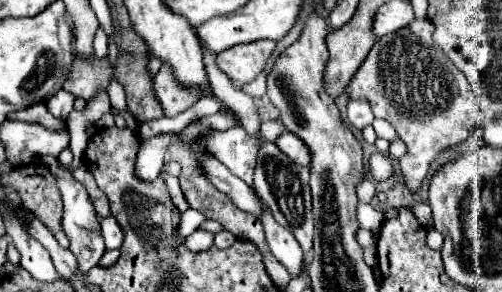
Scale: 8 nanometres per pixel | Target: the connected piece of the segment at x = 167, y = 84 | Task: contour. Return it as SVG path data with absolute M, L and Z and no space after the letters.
M161 67L161 71L155 75L153 81L155 81L153 95L161 103L165 117L175 117L201 97L201 95L187 95L187 91L179 91L179 87L175 87L175 79L167 75L167 67Z

